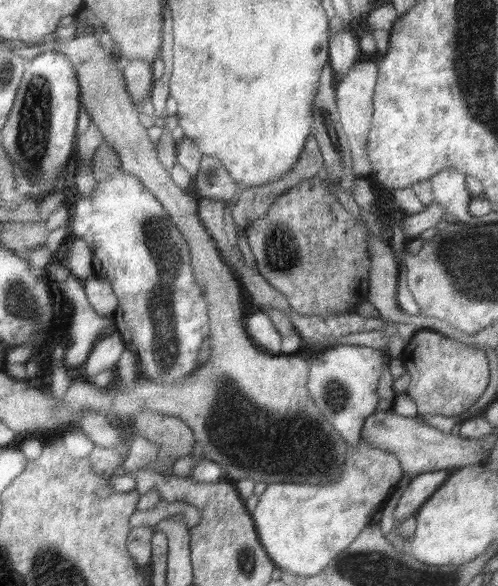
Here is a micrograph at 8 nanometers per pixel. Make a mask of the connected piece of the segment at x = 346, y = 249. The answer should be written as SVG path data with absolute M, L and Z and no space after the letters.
M318 176L288 188L278 200L270 203L266 216L250 222L244 232L254 254L258 272L288 299L292 310L301 315L340 315L353 312L355 306L367 300L372 267L368 233L358 218L337 201L327 183Z

